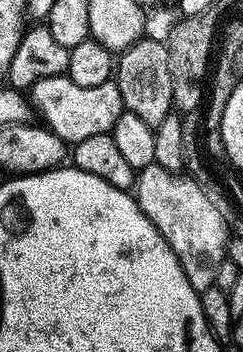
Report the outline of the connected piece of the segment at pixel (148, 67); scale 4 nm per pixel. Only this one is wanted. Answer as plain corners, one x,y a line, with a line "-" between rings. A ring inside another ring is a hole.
160,38
137,39
116,59
116,82
127,112
134,114
150,128
157,128
174,111
172,69
165,42

